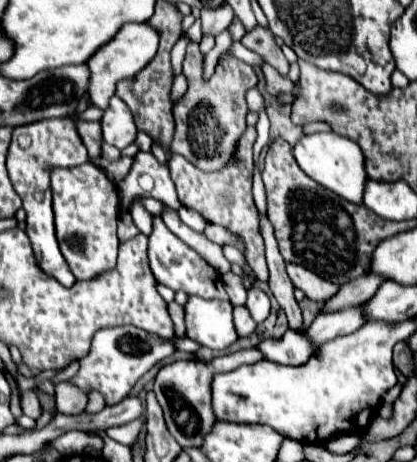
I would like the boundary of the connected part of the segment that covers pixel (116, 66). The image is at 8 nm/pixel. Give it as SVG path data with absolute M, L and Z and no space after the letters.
M127 24L119 30L119 34L101 50L97 50L97 54L93 54L87 62L89 70L91 70L91 86L89 86L89 96L93 100L93 104L99 110L107 110L109 106L109 98L115 92L115 84L123 78L131 78L135 76L139 70L143 70L151 58L157 54L157 46L159 46L159 34L153 26L149 24Z

